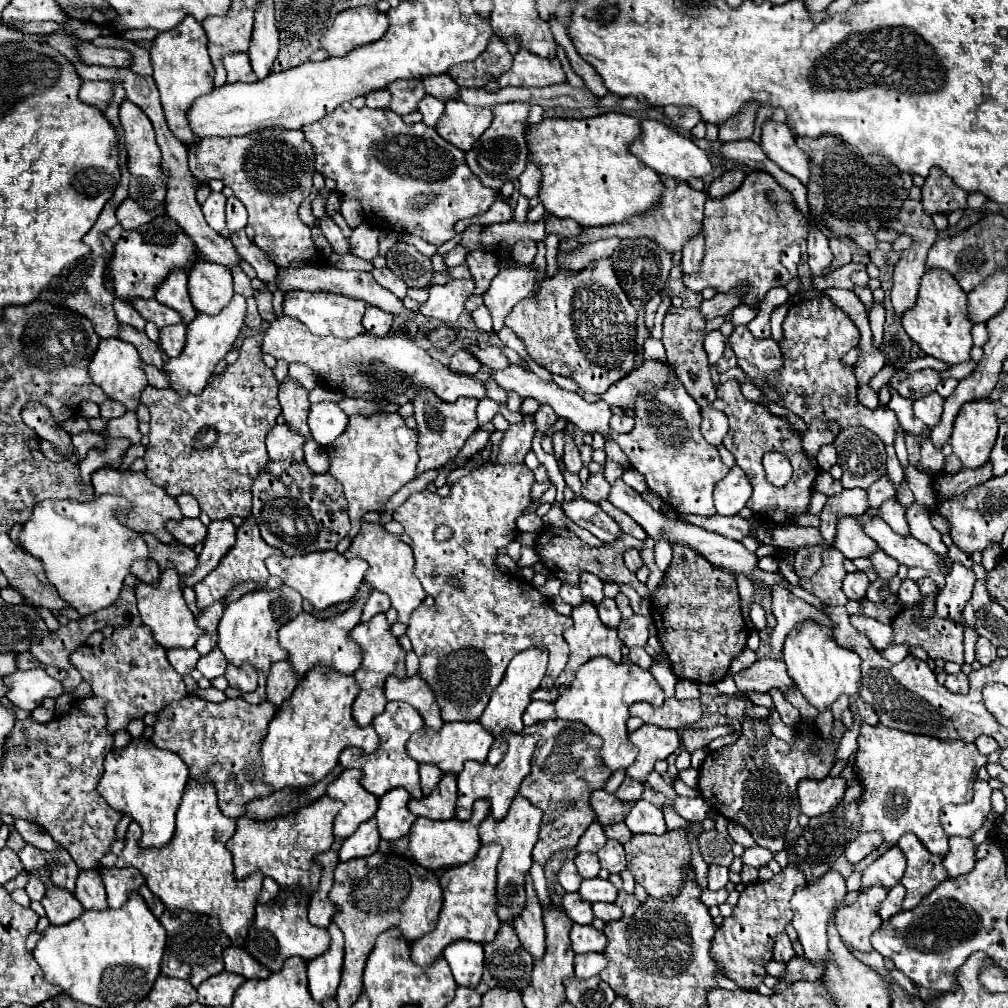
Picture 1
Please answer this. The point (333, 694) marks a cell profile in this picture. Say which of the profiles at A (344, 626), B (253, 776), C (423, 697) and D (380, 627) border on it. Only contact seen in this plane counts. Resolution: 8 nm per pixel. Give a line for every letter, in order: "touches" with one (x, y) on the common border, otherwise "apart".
A: touches (324, 669)
B: touches (259, 752)
C: apart
D: touches (353, 702)

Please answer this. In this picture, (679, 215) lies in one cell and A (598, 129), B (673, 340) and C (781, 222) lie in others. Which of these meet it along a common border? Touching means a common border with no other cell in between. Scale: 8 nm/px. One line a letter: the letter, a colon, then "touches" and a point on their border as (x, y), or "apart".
A: touches (634, 215)
B: apart
C: touches (703, 215)

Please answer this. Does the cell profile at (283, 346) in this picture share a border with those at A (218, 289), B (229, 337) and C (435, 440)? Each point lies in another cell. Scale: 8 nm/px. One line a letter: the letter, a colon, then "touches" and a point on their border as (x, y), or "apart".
A: apart
B: apart
C: touches (440, 399)

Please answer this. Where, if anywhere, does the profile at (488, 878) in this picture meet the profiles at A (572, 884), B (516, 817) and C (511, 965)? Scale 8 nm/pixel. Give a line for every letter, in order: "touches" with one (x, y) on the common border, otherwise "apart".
A: apart
B: touches (496, 878)
C: touches (494, 937)

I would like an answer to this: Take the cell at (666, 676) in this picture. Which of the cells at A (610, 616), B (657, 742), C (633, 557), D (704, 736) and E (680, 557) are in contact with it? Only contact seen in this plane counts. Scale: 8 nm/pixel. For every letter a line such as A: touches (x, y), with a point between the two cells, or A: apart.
A: apart
B: apart
C: apart
D: apart
E: touches (670, 664)

